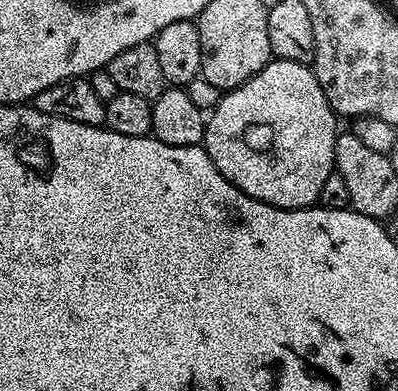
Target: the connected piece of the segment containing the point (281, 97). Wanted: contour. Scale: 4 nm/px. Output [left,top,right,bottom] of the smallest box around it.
[202,58,338,211]

